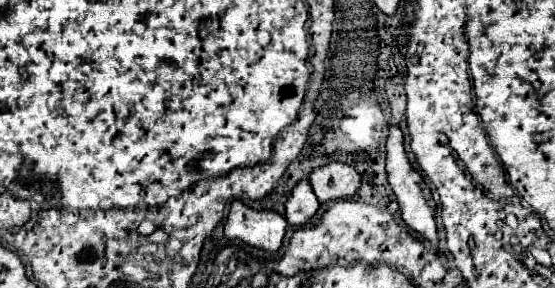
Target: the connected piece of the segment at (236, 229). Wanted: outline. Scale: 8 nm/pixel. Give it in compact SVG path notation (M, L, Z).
M232 202L224 236L242 240L264 252L278 252L286 234L286 220L276 212L252 210L240 202Z

